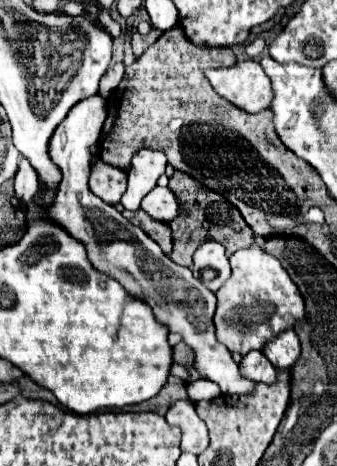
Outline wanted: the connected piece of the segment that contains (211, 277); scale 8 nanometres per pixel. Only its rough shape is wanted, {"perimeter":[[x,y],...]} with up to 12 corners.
{"perimeter":[[203,242],[191,270],[211,292],[231,276],[223,244]]}

